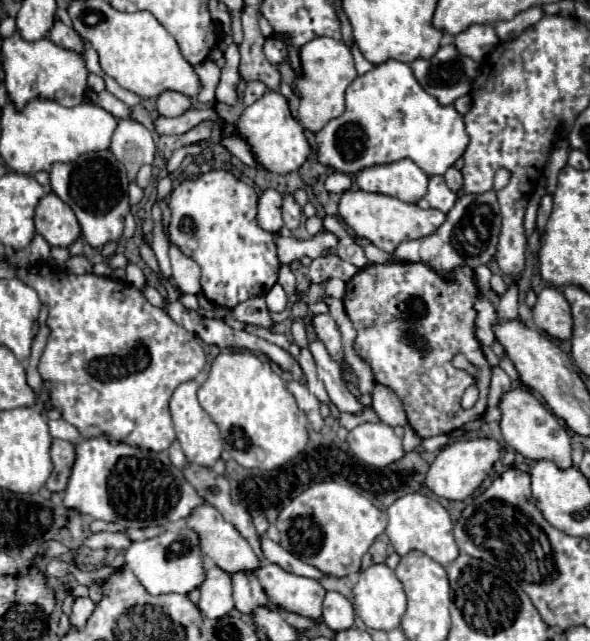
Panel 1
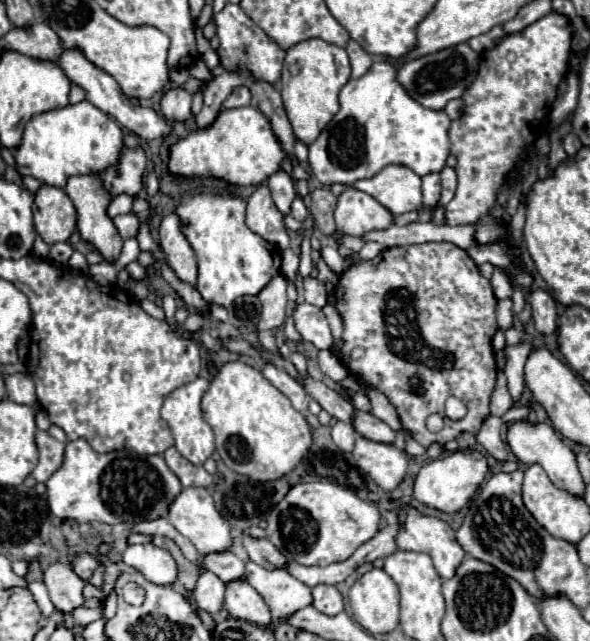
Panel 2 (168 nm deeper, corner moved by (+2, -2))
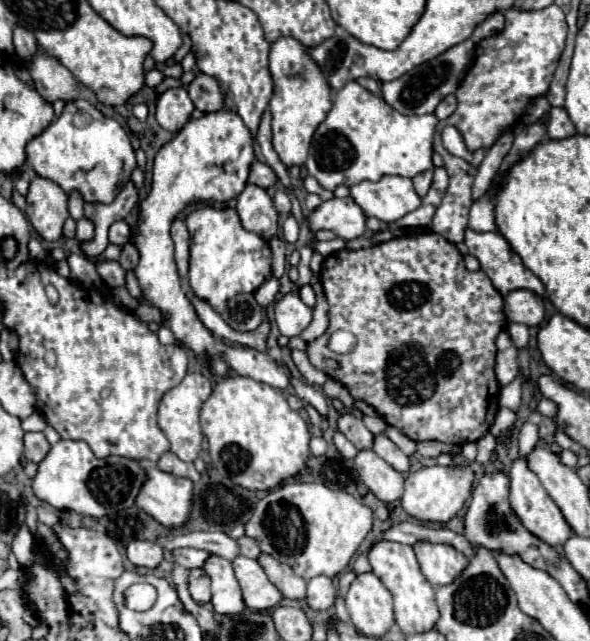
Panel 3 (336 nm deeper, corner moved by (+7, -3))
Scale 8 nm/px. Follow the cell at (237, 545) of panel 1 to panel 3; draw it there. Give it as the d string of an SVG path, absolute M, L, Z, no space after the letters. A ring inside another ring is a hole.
M145 468L145 486L137 494L137 506L151 514L167 528L181 526L189 520L193 484L159 468Z

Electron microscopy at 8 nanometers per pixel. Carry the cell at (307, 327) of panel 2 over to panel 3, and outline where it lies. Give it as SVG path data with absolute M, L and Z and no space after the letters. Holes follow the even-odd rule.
M289 292L275 302L275 322L283 336L297 336L301 334L311 322L311 308L301 302L297 292Z

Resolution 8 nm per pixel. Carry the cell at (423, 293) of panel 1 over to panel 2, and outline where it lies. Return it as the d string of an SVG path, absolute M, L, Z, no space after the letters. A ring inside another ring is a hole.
M422 243L408 247L384 249L378 257L362 261L342 273L336 289L336 309L344 321L344 335L340 347L340 359L350 373L360 377L366 385L382 391L396 407L404 429L424 447L430 443L446 443L456 439L458 433L476 433L482 421L488 417L490 395L496 383L496 363L490 339L498 329L490 281L484 279L468 257L468 253L454 243ZM454 395L462 399L468 413L460 421L444 417L444 403ZM440 413L444 417L444 429L430 433L426 429L426 417Z

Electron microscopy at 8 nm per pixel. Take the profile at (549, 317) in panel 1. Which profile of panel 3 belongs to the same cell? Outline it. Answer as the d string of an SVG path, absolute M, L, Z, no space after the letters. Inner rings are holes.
M513 290L505 296L505 314L509 322L539 326L545 318L543 298L539 298L531 290Z

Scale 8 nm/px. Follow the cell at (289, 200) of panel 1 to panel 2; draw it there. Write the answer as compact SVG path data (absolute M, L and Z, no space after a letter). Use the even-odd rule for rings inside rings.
M278 171L274 173L270 179L268 179L268 187L272 191L272 199L278 207L278 211L282 215L288 215L290 213L290 205L296 197L296 189L294 189L294 181L284 173L284 171Z

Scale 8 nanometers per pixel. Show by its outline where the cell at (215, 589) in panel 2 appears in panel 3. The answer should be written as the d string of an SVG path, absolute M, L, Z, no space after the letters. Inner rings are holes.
M193 568L189 572L189 592L191 592L191 598L199 604L207 604L211 600L209 576L201 568Z

